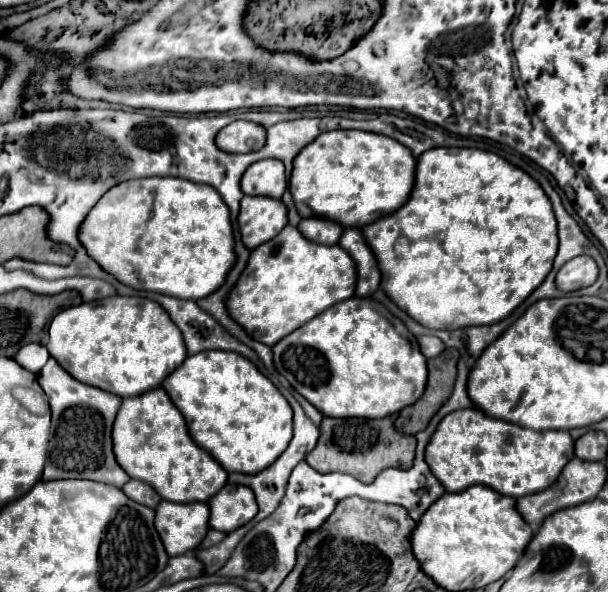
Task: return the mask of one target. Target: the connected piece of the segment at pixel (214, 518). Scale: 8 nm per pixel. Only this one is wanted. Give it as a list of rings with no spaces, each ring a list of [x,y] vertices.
[[[227,483],[215,497],[209,499],[209,509],[209,525],[223,533],[231,533],[233,529],[249,523],[259,511],[253,491],[245,485],[231,483]]]

